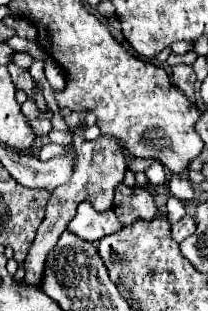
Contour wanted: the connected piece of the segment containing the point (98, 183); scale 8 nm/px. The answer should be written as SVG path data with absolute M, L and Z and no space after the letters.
M78 126L72 130L72 138L74 138L74 150L76 150L76 162L74 162L74 174L72 178L58 186L58 190L52 192L50 202L46 204L46 218L42 222L42 226L38 228L38 234L34 238L34 244L24 260L24 282L28 286L40 286L42 282L42 270L46 268L46 258L50 254L50 250L56 246L60 234L66 230L66 224L70 222L70 218L74 216L74 210L78 206L78 202L90 202L94 204L94 208L98 212L106 212L112 208L112 200L114 200L114 190L116 186L122 182L124 172L126 172L126 156L124 150L120 148L120 144L110 138L110 136L100 136L94 142L88 142L84 138L84 126Z

